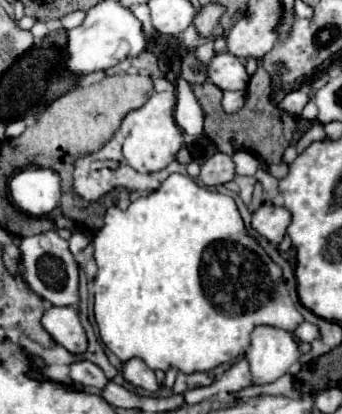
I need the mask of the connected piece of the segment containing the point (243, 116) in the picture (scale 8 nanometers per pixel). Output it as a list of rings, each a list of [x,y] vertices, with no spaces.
[[[263,65],[257,67],[255,75],[251,75],[249,79],[249,85],[247,85],[247,97],[245,97],[245,105],[243,109],[239,109],[237,113],[231,113],[227,115],[223,109],[221,109],[221,103],[219,103],[219,89],[211,83],[211,81],[205,81],[205,83],[195,83],[191,85],[199,105],[205,113],[205,133],[215,141],[217,149],[221,153],[235,153],[235,151],[241,151],[241,149],[249,149],[251,153],[255,153],[267,167],[269,167],[269,173],[275,177],[275,179],[281,179],[285,175],[279,175],[279,157],[283,155],[285,151],[285,145],[291,143],[293,139],[293,131],[295,131],[295,119],[289,117],[285,111],[281,111],[273,101],[271,101],[271,77],[269,73],[265,71]]]

